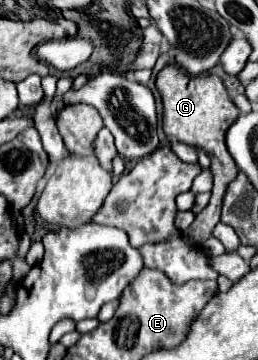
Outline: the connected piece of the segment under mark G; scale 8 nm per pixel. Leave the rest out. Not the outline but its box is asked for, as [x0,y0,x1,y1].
[157,66,239,246]

